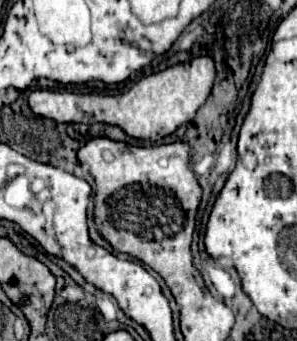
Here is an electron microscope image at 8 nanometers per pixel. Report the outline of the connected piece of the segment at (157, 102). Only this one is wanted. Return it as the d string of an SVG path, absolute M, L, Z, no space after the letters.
M199 56L191 64L177 64L163 72L141 78L129 92L117 96L103 94L73 94L53 90L33 90L29 94L29 106L35 114L51 118L55 122L107 122L121 126L129 136L141 140L161 140L173 134L181 124L195 118L199 106L211 94L215 80L215 66L209 56Z

